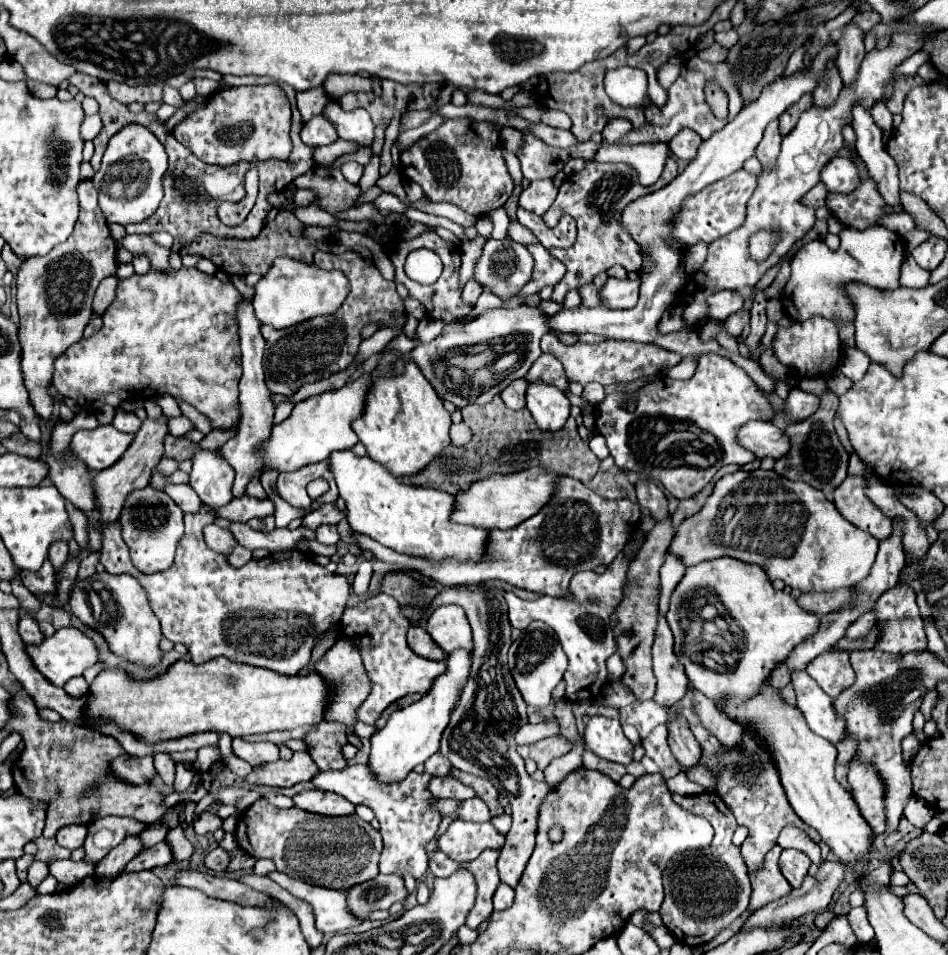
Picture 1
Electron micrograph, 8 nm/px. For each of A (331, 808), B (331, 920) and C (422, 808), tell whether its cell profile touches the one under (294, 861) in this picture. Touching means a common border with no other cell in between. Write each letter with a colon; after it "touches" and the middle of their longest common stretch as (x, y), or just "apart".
A: touches (321, 814)
B: touches (309, 883)
C: touches (381, 850)

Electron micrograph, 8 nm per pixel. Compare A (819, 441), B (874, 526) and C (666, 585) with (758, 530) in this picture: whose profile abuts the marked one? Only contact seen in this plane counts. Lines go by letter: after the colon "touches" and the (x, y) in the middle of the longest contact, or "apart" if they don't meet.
A: touches (801, 480)
B: touches (852, 523)
C: touches (678, 558)

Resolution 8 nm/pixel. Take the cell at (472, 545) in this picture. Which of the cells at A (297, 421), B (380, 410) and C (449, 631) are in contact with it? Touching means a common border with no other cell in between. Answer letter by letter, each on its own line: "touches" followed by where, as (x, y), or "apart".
A: touches (339, 450)
B: touches (384, 466)
C: apart

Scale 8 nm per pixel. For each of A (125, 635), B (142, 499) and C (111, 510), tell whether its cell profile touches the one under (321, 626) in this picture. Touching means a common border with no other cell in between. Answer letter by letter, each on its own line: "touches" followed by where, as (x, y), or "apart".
A: touches (145, 593)
B: touches (133, 562)
C: touches (99, 504)

